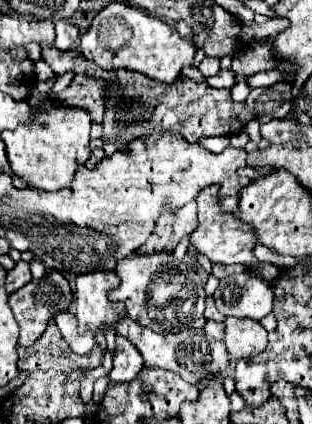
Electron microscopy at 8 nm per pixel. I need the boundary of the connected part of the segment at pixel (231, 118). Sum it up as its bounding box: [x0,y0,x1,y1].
[41,45,255,155]

